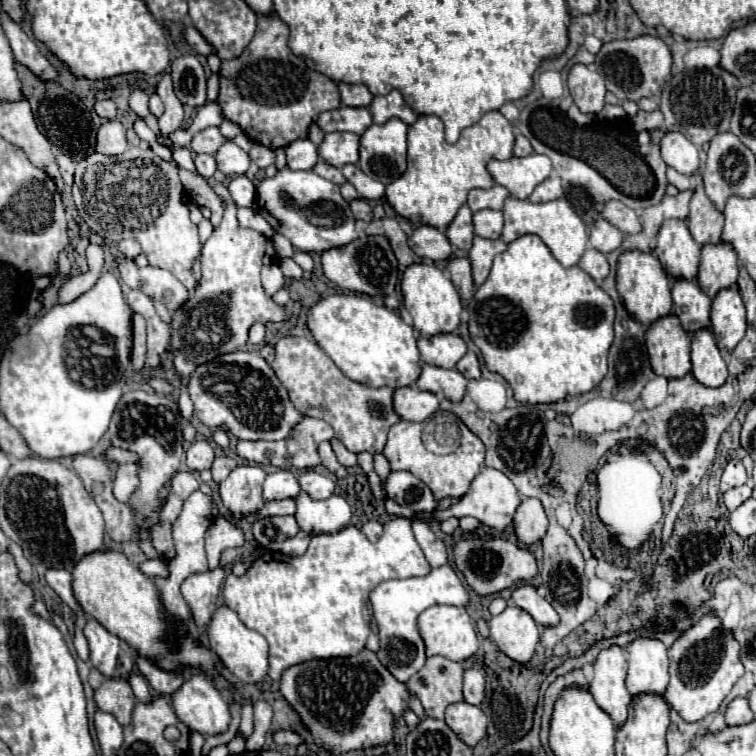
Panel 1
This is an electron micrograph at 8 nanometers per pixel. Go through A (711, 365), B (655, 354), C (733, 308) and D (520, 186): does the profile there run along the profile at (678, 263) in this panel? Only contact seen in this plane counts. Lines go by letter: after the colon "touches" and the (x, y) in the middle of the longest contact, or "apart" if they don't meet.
A: apart
B: apart
C: apart
D: apart

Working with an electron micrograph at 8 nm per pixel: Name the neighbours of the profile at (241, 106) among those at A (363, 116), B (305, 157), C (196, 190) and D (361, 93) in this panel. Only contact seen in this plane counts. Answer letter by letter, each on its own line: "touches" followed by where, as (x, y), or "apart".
A: touches (323, 111)
B: touches (294, 140)
C: apart
D: touches (339, 94)

